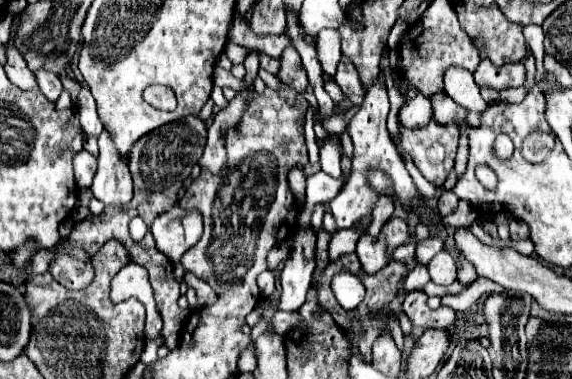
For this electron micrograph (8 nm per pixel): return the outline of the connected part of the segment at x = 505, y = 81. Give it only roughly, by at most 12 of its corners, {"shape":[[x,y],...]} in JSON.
{"shape":[[485,59],[473,77],[479,87],[503,91],[525,83],[523,63],[495,67]]}

